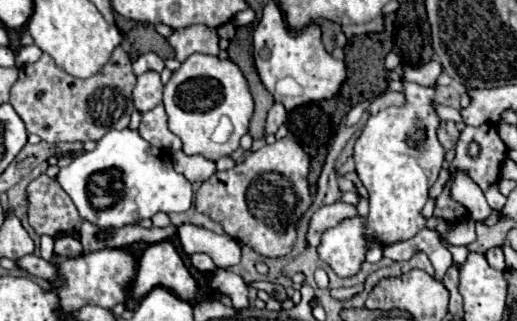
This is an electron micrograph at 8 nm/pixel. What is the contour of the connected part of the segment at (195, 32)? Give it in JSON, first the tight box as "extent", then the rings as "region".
{"extent":[168,25,218,61],"region":[[[192,25],[184,29],[176,29],[172,37],[168,37],[168,43],[176,51],[176,59],[184,61],[192,53],[208,53],[218,55],[218,35],[216,29],[210,29],[206,25]]]}

